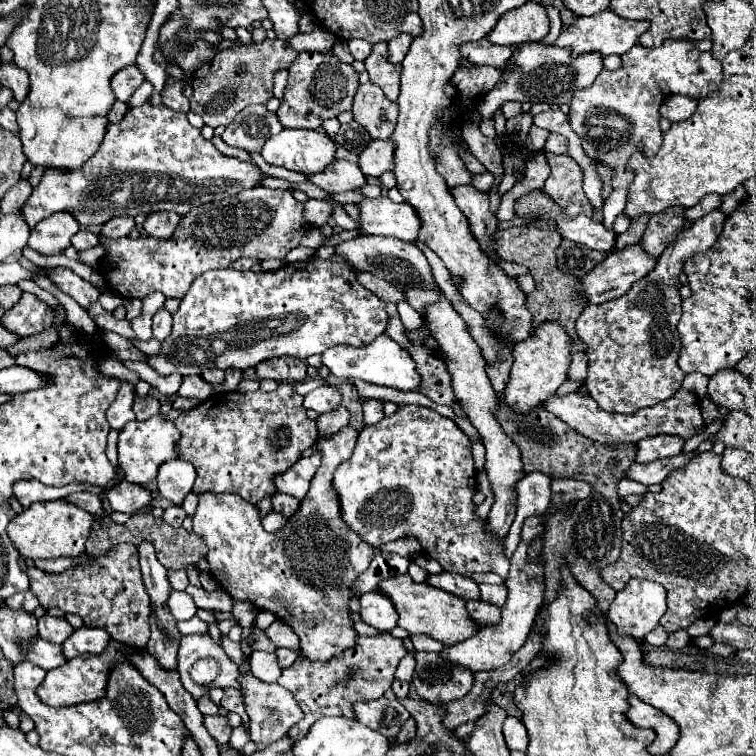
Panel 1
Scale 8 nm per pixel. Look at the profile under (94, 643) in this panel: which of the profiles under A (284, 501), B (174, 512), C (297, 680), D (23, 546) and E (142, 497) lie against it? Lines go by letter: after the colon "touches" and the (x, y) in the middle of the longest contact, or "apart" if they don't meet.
A: apart
B: apart
C: apart
D: apart
E: apart

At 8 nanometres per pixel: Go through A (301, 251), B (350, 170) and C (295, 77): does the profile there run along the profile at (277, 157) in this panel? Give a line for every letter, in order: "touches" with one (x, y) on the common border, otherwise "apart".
A: apart
B: touches (323, 169)
C: touches (301, 128)

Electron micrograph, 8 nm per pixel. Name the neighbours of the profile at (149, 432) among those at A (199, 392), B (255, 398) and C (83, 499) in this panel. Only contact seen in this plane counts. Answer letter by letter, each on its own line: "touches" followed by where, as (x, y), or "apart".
A: apart
B: touches (178, 438)
C: apart

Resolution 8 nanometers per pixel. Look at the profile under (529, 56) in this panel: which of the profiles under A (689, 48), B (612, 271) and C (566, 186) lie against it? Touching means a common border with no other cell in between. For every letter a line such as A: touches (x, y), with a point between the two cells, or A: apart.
A: touches (585, 87)
B: apart
C: apart

